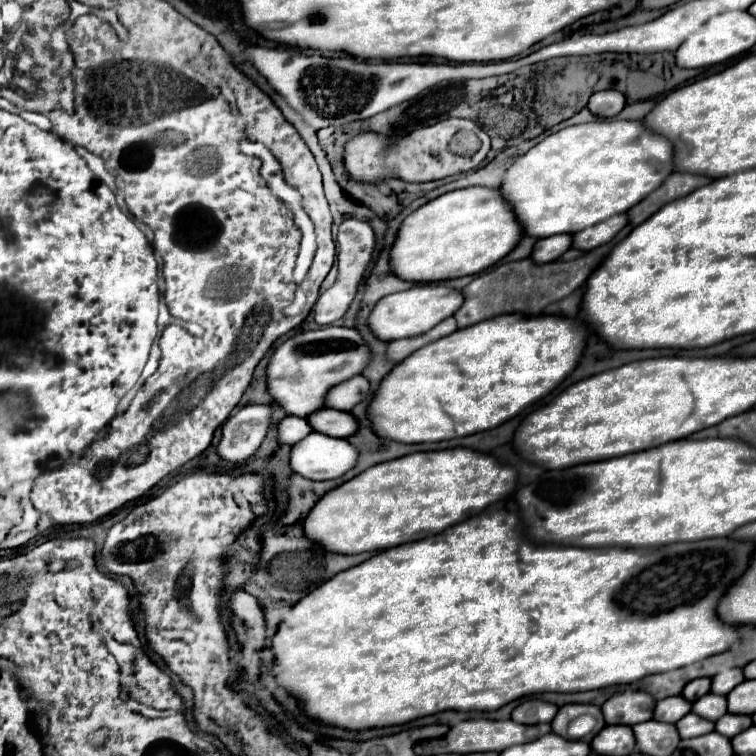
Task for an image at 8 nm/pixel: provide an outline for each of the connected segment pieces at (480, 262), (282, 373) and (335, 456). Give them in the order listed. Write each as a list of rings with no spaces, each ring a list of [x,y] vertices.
[[[482,186],[462,188],[426,202],[424,206],[420,206],[418,210],[414,210],[404,218],[390,250],[390,270],[394,276],[406,282],[440,282],[460,276],[472,276],[494,266],[520,242],[520,238],[522,238],[520,224],[514,218],[512,208],[506,206],[506,202],[502,200],[498,190]]]
[[[326,326],[302,332],[288,338],[274,350],[266,366],[266,388],[286,414],[306,418],[308,414],[324,408],[324,396],[332,386],[360,374],[368,362],[368,346],[354,328]]]
[[[310,432],[290,450],[290,468],[308,480],[332,480],[346,474],[358,458],[356,448],[344,438]]]

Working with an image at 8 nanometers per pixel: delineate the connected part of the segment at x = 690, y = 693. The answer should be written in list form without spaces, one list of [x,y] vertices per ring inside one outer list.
[[[696,678],[692,680],[690,684],[686,684],[682,696],[688,700],[688,702],[694,702],[696,698],[700,698],[702,694],[708,694],[710,692],[710,678]]]

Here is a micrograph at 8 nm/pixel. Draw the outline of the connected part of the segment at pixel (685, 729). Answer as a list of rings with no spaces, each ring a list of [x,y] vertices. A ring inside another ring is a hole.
[[[690,712],[676,724],[676,728],[678,728],[680,738],[696,738],[696,736],[712,732],[714,730],[714,722],[698,718],[694,712]]]

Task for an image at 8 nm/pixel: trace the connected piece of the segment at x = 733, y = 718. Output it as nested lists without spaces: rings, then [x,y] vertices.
[[[724,714],[718,722],[716,722],[716,732],[726,736],[726,738],[734,738],[734,734],[740,734],[742,730],[752,726],[752,718],[750,716],[740,716],[740,714]]]

